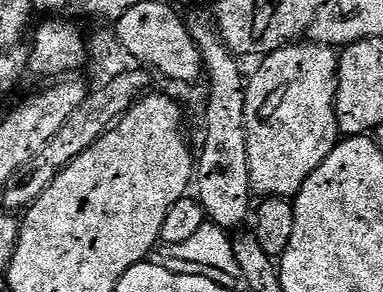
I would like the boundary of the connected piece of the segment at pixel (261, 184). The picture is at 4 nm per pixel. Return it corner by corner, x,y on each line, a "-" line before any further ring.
307,40
301,41
299,44
289,44
283,46
282,49
276,50
273,54
267,55
263,59
264,62
257,68
246,82
246,148
248,149
248,175
250,176
250,188
252,194
257,199
266,198
287,198
295,199
296,193
302,188
302,184
306,184
306,180
316,169
326,160
326,156
330,156
330,152
336,146
338,139
341,137
339,128
336,126
336,64
338,54
333,47
319,46
316,42

